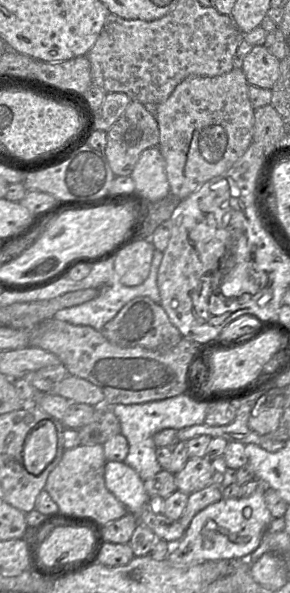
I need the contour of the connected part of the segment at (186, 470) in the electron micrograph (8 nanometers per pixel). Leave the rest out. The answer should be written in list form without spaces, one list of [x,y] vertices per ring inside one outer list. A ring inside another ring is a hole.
[[[190,457],[175,475],[177,489],[189,495],[213,484],[211,461],[206,457]]]

